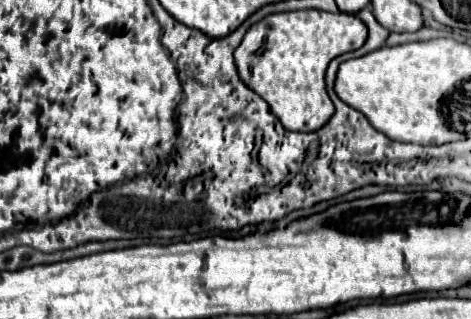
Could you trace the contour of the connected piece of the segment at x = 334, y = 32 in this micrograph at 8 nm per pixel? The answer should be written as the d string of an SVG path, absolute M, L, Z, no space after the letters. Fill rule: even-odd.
M296 10L296 12L280 12L280 14L270 14L264 20L256 22L244 36L242 44L236 48L234 58L238 66L238 74L242 82L252 88L258 96L262 96L270 110L278 116L278 120L284 124L288 130L296 132L314 132L320 130L334 114L334 104L330 96L326 94L326 68L330 60L334 60L340 54L346 54L350 50L358 50L364 46L368 38L368 28L366 24L354 16L354 14L328 14L322 10ZM265 45L265 51L258 54L260 46Z

